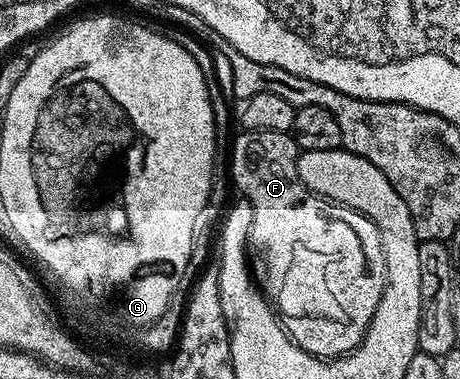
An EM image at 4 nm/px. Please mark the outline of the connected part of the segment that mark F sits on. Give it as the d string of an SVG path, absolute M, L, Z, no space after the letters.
M239 131L239 136L232 140L230 154L230 172L234 175L234 184L239 188L241 195L252 206L252 226L250 227L250 244L258 249L253 249L252 256L252 276L259 288L262 289L263 296L270 301L275 313L283 321L290 341L300 350L304 350L310 356L320 356L323 358L337 358L347 356L353 348L361 344L366 328L372 322L372 314L376 314L376 306L380 306L380 298L386 289L386 255L380 234L376 226L364 214L355 212L353 208L336 204L333 200L327 200L324 196L310 191L306 183L300 178L298 173L298 158L300 149L298 143L294 141L290 132L248 132Z

